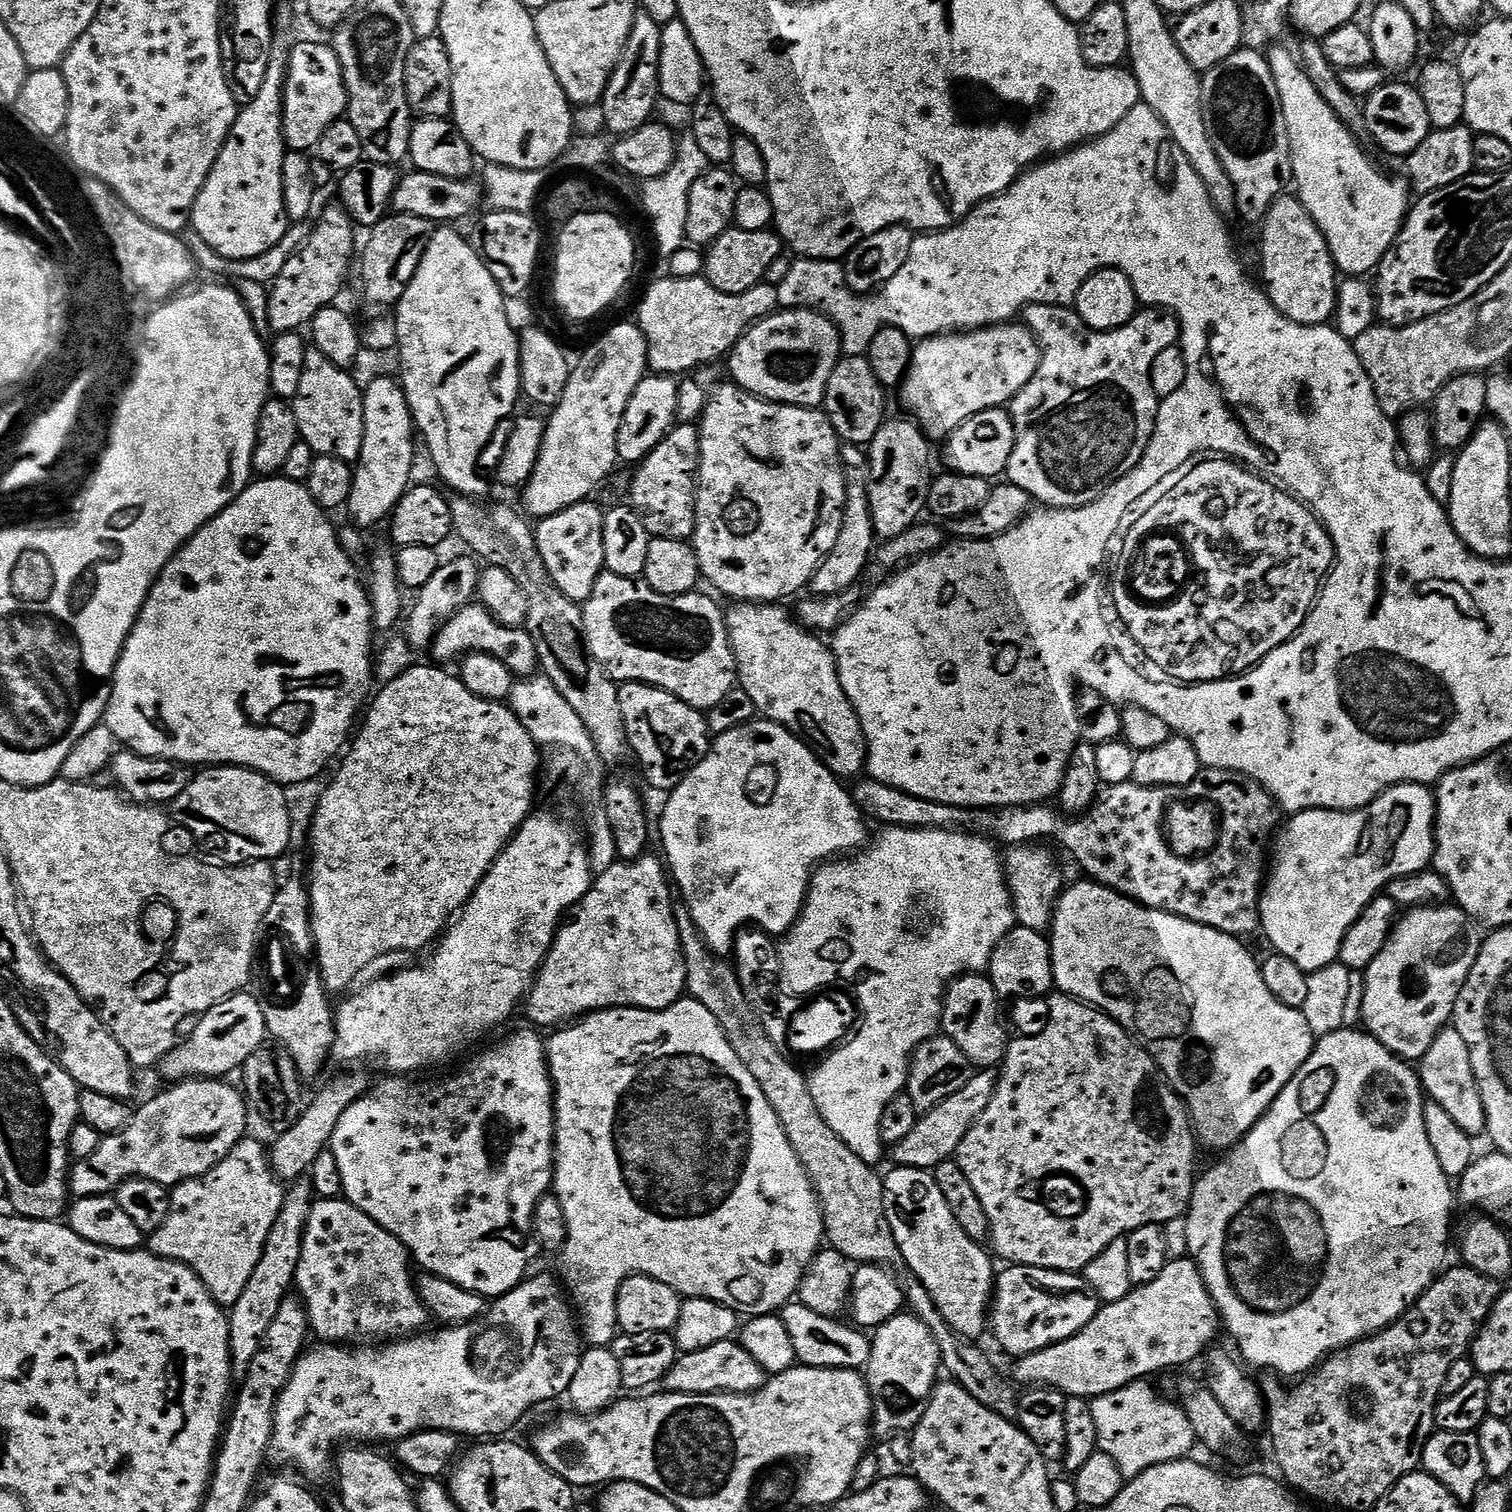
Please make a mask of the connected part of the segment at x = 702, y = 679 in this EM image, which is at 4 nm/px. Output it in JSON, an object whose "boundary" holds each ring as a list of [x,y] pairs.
{"boundary":[[[607,570],[601,572],[590,598],[582,604],[582,639],[588,655],[614,682],[652,684],[695,708],[718,707],[731,694],[732,687],[737,687],[736,659],[728,641],[725,609],[720,609],[702,592],[667,596],[655,592],[643,579],[622,578]]]}

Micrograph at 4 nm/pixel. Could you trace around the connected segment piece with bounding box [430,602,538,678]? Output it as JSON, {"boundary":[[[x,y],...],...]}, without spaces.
{"boundary":[[[471,602],[465,605],[464,608],[454,613],[448,620],[444,621],[433,638],[430,647],[430,655],[432,654],[436,662],[444,662],[440,660],[456,660],[474,653],[481,652],[482,654],[490,654],[494,658],[498,658],[498,662],[502,662],[512,672],[513,677],[523,678],[533,675],[537,671],[538,661],[536,659],[536,647],[534,646],[534,638],[524,628],[507,628],[502,626],[495,620],[484,608],[484,605],[479,602]]]}

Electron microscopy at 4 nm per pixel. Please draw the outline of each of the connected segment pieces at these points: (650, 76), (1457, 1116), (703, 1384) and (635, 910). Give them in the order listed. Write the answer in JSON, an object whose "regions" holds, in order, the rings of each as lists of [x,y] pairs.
{"regions":[[[[637,11],[630,34],[626,38],[626,46],[614,66],[614,70],[608,79],[608,85],[604,91],[604,97],[600,99],[599,106],[604,115],[604,127],[608,132],[613,132],[613,137],[628,136],[634,130],[638,130],[644,124],[653,119],[652,111],[656,108],[656,100],[660,96],[660,83],[658,82],[658,62],[662,52],[662,26],[650,18],[650,14]]],[[[1455,1026],[1440,1029],[1426,1054],[1418,1061],[1418,1075],[1427,1099],[1438,1102],[1438,1106],[1442,1106],[1442,1110],[1446,1110],[1446,1114],[1450,1114],[1450,1118],[1454,1118],[1468,1136],[1479,1138],[1485,1135],[1486,1114],[1482,1094],[1470,1066],[1470,1050],[1466,1050],[1466,1042],[1462,1042],[1462,1034],[1458,1034]]],[[[733,1338],[714,1342],[706,1350],[694,1350],[677,1355],[674,1366],[665,1374],[662,1388],[665,1392],[678,1394],[710,1394],[711,1392],[750,1392],[760,1387],[766,1379],[766,1373],[754,1358]]],[[[652,855],[620,860],[612,864],[610,870],[599,873],[592,881],[592,888],[571,909],[570,919],[557,927],[552,949],[526,995],[528,1016],[534,1023],[551,1029],[605,1008],[645,1008],[661,1012],[685,995],[686,962],[678,938],[676,908],[672,904],[674,888],[665,861],[659,855]]]]}

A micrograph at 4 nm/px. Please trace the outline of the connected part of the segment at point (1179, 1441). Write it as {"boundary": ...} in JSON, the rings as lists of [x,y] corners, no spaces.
{"boundary":[[[1147,1379],[1135,1380],[1122,1386],[1122,1390],[1102,1394],[1091,1401],[1099,1451],[1114,1458],[1126,1478],[1142,1474],[1150,1466],[1191,1457],[1192,1447],[1198,1444],[1181,1405],[1171,1404],[1148,1384],[1151,1383]]]}

